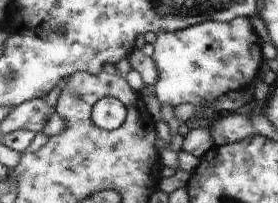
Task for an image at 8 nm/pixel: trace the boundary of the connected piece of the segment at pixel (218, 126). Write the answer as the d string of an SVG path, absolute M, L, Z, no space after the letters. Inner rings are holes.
M225 112L223 116L208 126L208 130L211 133L213 145L219 146L240 143L256 136L251 118L244 114Z

